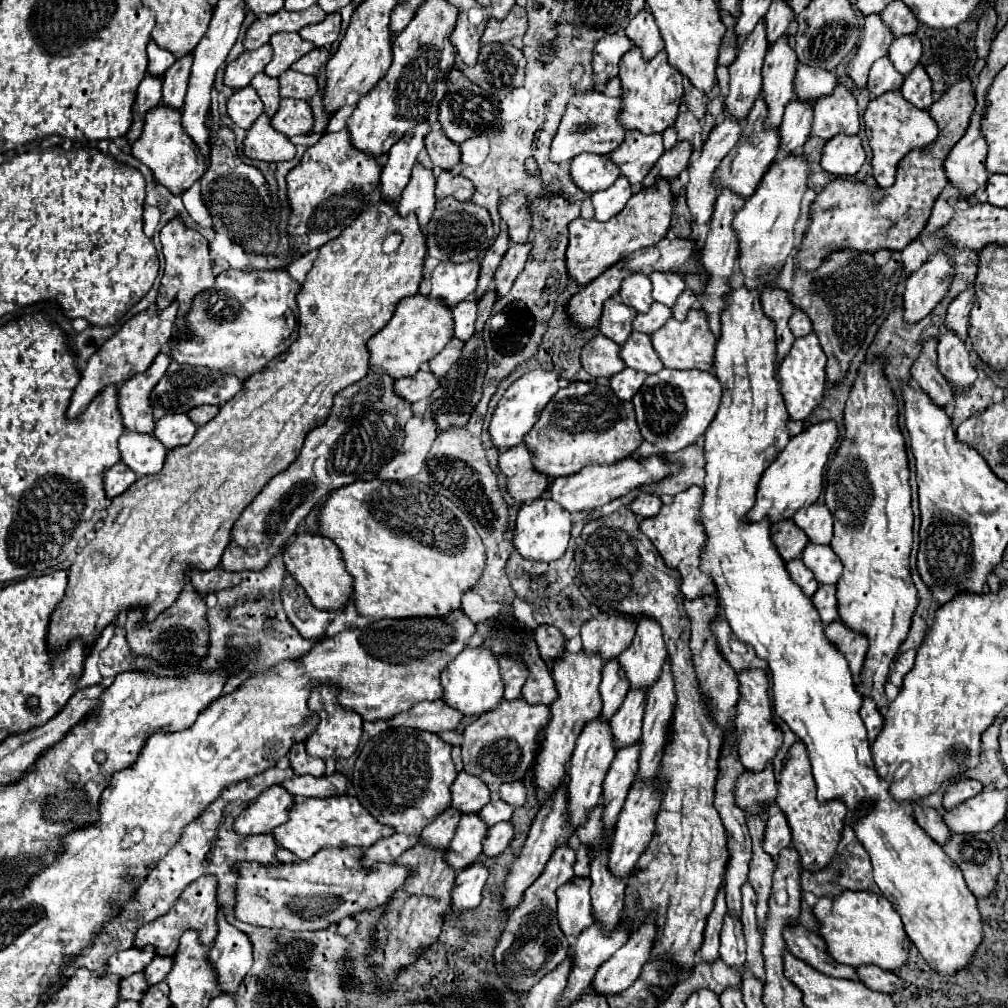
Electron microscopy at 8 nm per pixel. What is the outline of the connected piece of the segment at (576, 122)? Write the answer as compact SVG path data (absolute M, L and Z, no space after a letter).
M599 91L573 95L567 103L559 129L553 137L549 159L553 163L563 163L563 161L571 161L575 155L583 151L595 153L595 155L609 155L611 151L615 151L625 139L625 131L623 127L619 127L619 121L617 121L619 107L621 107L621 97L607 97Z

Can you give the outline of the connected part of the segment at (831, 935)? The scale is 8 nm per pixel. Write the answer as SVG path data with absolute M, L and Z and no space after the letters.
M843 891L837 897L825 895L813 905L813 915L819 921L819 935L827 945L827 955L831 955L837 963L855 967L855 973L865 987L883 993L891 993L899 987L899 979L895 979L891 969L905 963L909 937L903 931L897 911L883 895L869 891Z

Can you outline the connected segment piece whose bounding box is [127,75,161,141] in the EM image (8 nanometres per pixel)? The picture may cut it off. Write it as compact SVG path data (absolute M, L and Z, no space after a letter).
M147 75L139 83L139 89L137 89L137 97L135 97L135 105L133 105L133 127L127 135L129 141L139 137L141 123L143 123L147 111L157 107L159 103L161 103L161 79L151 79L151 75Z

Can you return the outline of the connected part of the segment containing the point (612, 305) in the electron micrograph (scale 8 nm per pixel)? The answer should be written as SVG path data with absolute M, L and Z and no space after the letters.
M621 301L603 303L603 315L599 319L599 333L613 339L617 345L623 345L627 341L627 335L631 333L631 319L637 311L627 307Z

